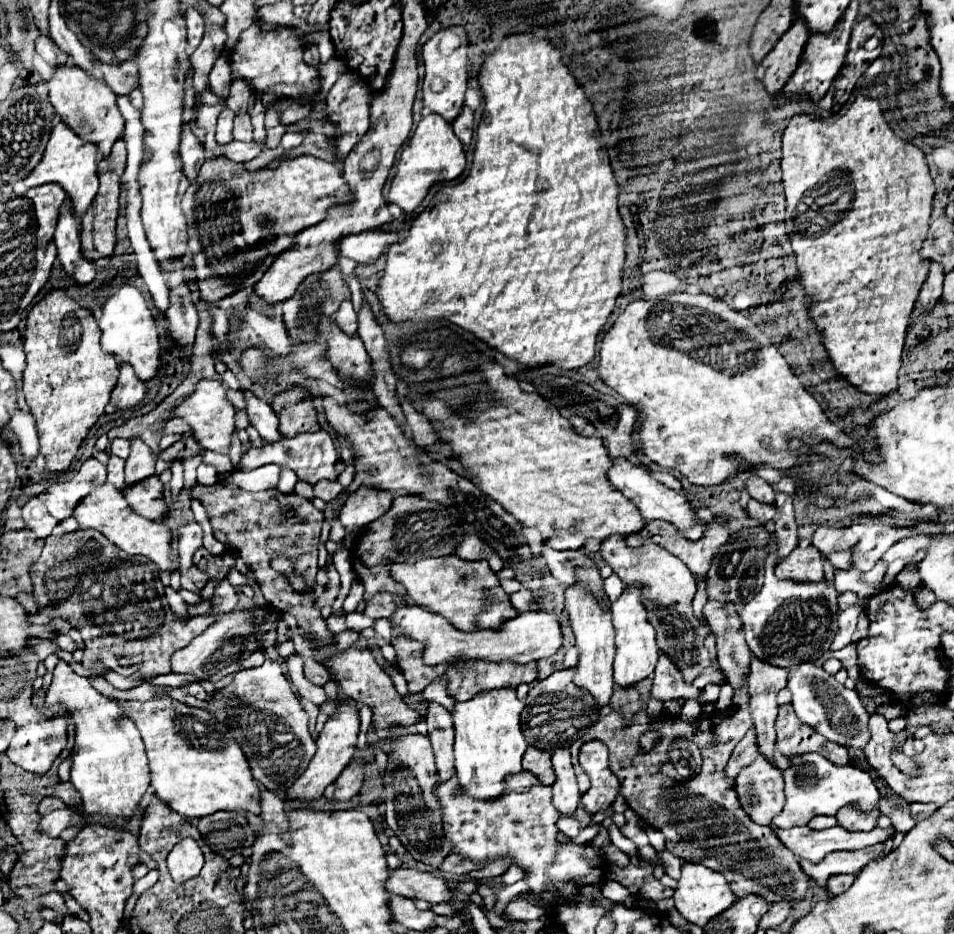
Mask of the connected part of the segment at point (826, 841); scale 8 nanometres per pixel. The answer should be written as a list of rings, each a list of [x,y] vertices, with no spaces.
[[[809,826],[795,828],[777,828],[777,838],[799,858],[809,862],[821,862],[829,852],[835,850],[857,850],[877,842],[885,842],[891,830],[873,828],[871,832],[849,832],[841,826],[833,826],[827,830],[813,830]]]

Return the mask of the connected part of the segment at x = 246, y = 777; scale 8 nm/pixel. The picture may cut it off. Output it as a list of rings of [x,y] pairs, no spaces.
[[[153,696],[147,702],[133,702],[129,700],[129,718],[141,732],[145,742],[149,768],[151,768],[151,788],[155,796],[167,802],[175,812],[183,814],[185,818],[201,818],[213,814],[217,810],[233,810],[233,812],[253,812],[259,814],[259,786],[251,776],[247,758],[239,744],[227,734],[225,724],[217,722],[207,710],[187,706],[179,700],[169,700],[171,704],[159,706],[159,696]]]

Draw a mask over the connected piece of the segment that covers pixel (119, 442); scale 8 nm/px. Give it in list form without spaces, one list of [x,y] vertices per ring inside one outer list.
[[[115,438],[111,440],[111,456],[119,456],[119,458],[127,458],[129,456],[129,440],[125,438]]]

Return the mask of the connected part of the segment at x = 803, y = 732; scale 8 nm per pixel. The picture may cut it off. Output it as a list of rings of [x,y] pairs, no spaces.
[[[789,704],[779,706],[779,716],[775,722],[777,728],[777,746],[785,756],[825,750],[827,738],[819,736],[815,728],[799,722]]]

